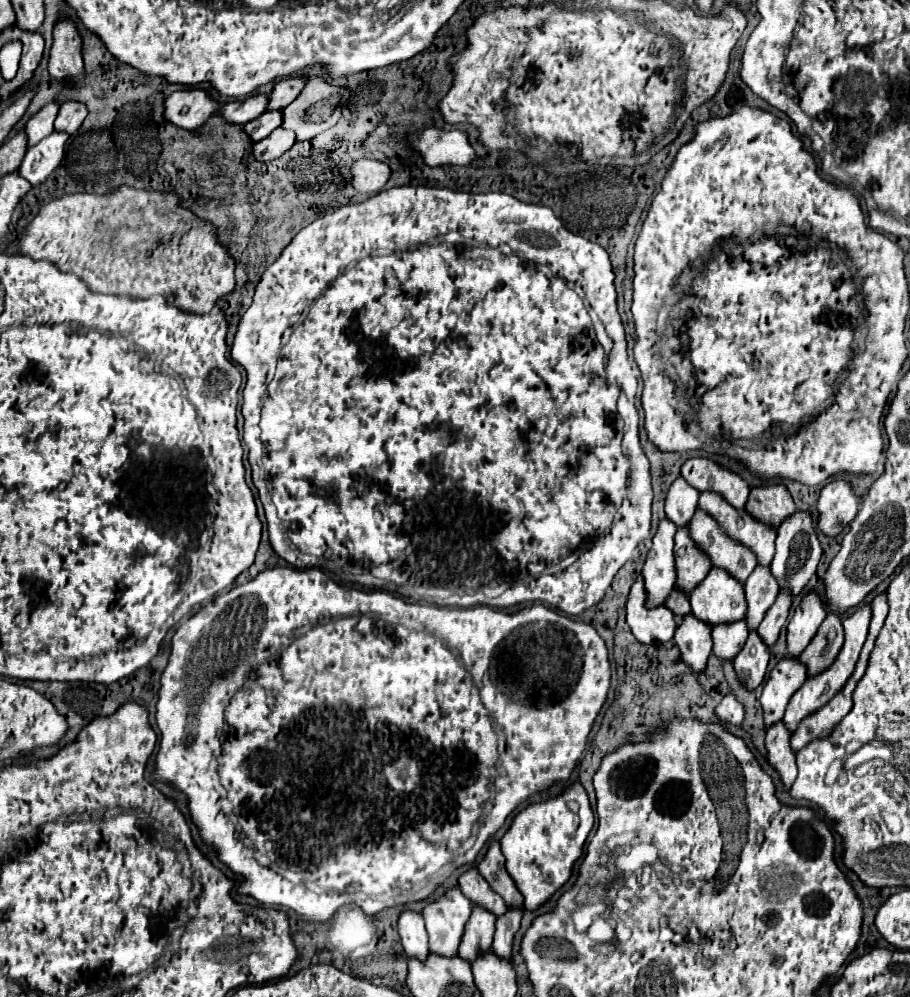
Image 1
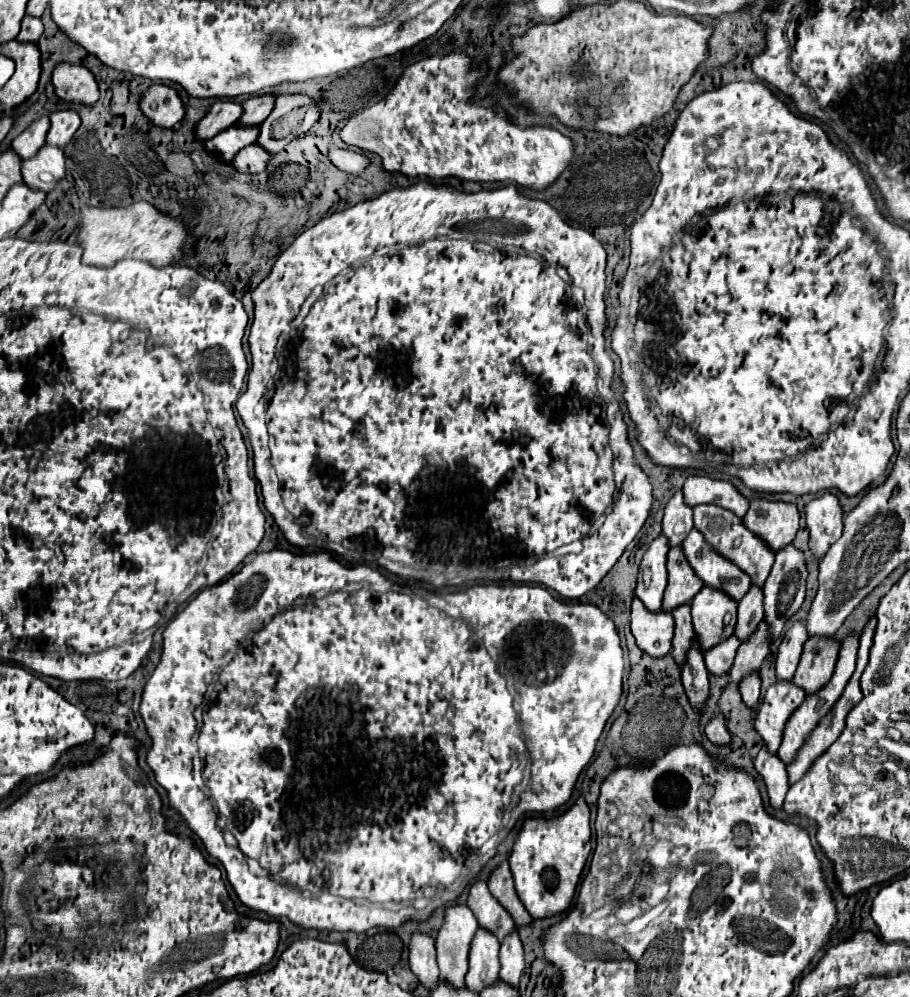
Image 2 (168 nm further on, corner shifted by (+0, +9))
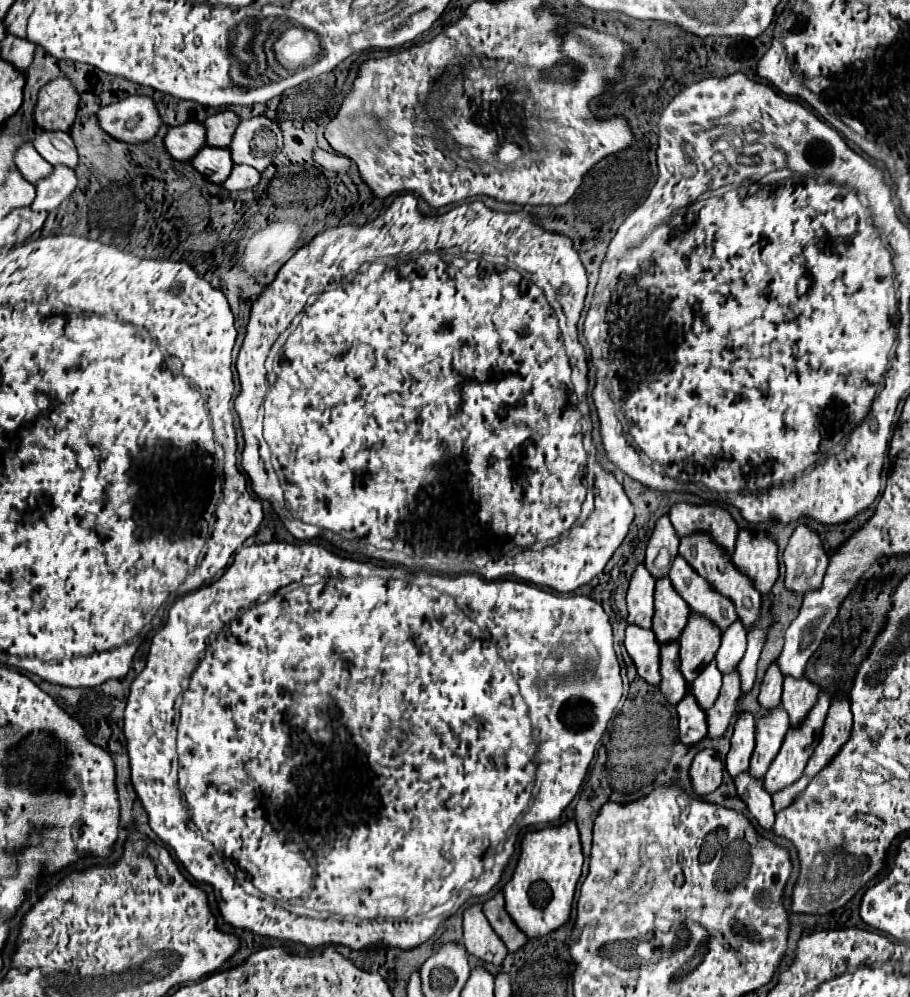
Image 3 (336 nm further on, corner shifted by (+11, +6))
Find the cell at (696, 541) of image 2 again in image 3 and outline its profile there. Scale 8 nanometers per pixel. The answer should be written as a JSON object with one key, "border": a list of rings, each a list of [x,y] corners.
{"border":[[[681,556],[675,558],[669,580],[675,592],[687,602],[691,612],[705,616],[721,632],[725,632],[737,620],[733,602],[721,598],[715,590],[709,590],[709,582],[705,582],[697,572],[693,572],[693,568]]]}

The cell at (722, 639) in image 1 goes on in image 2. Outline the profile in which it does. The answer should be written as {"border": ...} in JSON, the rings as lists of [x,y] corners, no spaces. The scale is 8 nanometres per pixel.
{"border":[[[730,635],[728,639],[724,639],[722,643],[706,649],[704,653],[704,659],[706,659],[706,667],[710,673],[714,675],[722,675],[726,673],[732,663],[734,663],[734,655],[736,655],[736,649],[740,647],[740,639],[736,635]]]}

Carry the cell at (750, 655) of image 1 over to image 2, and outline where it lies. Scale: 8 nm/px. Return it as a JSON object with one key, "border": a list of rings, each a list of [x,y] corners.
{"border":[[[752,671],[750,675],[746,675],[740,683],[740,693],[742,693],[742,699],[748,707],[756,709],[758,707],[758,697],[760,697],[760,671]]]}

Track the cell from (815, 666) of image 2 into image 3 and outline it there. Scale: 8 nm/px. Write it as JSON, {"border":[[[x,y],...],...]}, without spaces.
{"border":[[[785,678],[783,682],[783,708],[789,714],[789,722],[791,728],[797,728],[805,716],[809,714],[809,710],[815,706],[819,696],[819,688],[809,682],[807,678]]]}

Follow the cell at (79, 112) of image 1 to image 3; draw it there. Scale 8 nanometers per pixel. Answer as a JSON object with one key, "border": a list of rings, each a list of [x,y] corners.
{"border":[[[41,132],[35,138],[33,146],[53,166],[61,164],[61,166],[67,166],[67,168],[75,170],[77,164],[79,164],[79,154],[77,154],[77,148],[75,148],[69,134]]]}

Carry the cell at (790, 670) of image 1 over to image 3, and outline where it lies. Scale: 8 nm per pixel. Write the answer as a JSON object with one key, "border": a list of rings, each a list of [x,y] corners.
{"border":[[[777,708],[769,718],[757,718],[757,744],[751,758],[749,774],[761,780],[777,756],[783,738],[789,730],[789,718],[785,718],[785,710]]]}

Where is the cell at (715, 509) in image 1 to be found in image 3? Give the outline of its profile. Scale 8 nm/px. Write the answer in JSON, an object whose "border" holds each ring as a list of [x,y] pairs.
{"border":[[[695,534],[693,538],[681,540],[679,556],[683,556],[687,560],[687,564],[699,576],[703,576],[721,596],[729,598],[735,604],[737,618],[741,620],[745,630],[751,630],[759,622],[759,618],[761,618],[761,594],[757,594],[757,590],[753,590],[753,586],[749,586],[749,580],[743,574],[737,574],[737,570],[733,570],[731,560],[725,558],[725,552],[719,546],[713,546],[713,542],[709,542],[709,538],[701,538],[701,534]]]}

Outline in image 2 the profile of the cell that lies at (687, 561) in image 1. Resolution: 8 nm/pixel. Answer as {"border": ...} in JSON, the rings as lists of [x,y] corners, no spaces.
{"border":[[[670,547],[668,551],[668,587],[664,591],[662,609],[672,611],[680,603],[690,603],[690,599],[704,587],[696,573],[692,571],[682,547]]]}

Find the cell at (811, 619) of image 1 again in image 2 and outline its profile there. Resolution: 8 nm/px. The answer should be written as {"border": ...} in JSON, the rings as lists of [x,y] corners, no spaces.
{"border":[[[796,619],[792,623],[792,629],[786,631],[778,655],[776,655],[776,675],[778,679],[792,679],[800,653],[802,653],[802,645],[808,639],[808,629],[806,629],[806,621]]]}

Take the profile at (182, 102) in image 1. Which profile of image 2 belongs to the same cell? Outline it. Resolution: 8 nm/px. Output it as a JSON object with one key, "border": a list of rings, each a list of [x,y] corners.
{"border":[[[152,85],[142,95],[140,109],[158,127],[172,127],[186,115],[186,107],[180,95],[168,85]]]}

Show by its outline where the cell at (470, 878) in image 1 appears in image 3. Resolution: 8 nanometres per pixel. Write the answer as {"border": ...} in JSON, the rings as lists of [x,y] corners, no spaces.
{"border":[[[479,904],[467,908],[465,916],[463,916],[463,946],[467,948],[469,954],[477,956],[479,960],[493,964],[493,966],[501,966],[507,950],[505,944],[497,938],[495,930],[489,926],[483,910]]]}

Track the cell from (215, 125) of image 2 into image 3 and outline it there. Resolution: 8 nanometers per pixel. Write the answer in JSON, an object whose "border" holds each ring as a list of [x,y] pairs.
{"border":[[[187,122],[183,126],[169,128],[163,142],[175,160],[191,162],[201,146],[205,146],[205,128],[199,122]]]}

